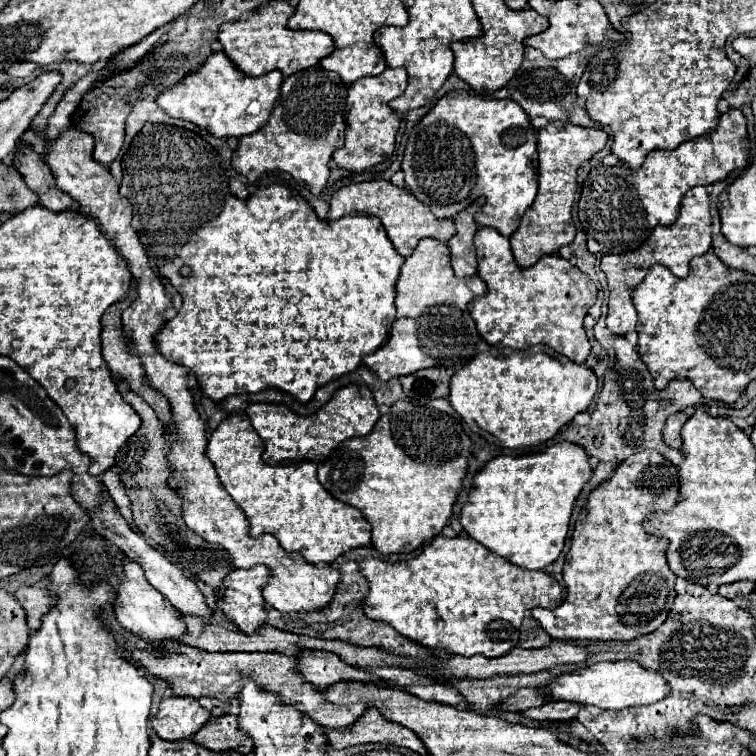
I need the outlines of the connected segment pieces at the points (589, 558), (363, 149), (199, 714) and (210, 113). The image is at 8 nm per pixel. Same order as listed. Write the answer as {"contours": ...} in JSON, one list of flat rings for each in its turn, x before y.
{"contours":[[[656,450,632,454,628,460,624,460,624,464,616,468,612,478,598,484,590,492,588,502,576,520,572,546,564,562,566,598,554,610,532,610,532,616,554,640,634,640,638,636,654,632,666,620,676,598,676,576,670,572,666,562,668,540,646,534,646,530,642,528,642,520,652,512,668,512,676,504,678,494,678,468]],[[386,68,380,76,360,78,350,86,348,114,346,114,346,124,348,124,346,144,344,148,332,154,332,160,338,168,366,170,370,166,388,160,394,154,394,138,400,126,400,118,396,116,396,112,392,112,388,102,396,96,402,96,402,92,406,90,406,80,408,74,404,72,404,68,394,68,394,70]],[[170,696,162,698,156,716,150,720,150,726,162,740,174,742,192,738,208,720,210,712,206,712,196,698]],[[214,52,206,58,206,62,200,66,200,70,190,72,174,86,166,88,158,98,156,104,166,110,172,118,182,118,188,122,194,122,200,128,206,128,216,138,230,138,230,136,246,136,262,128,266,124,274,100,280,92,284,76,274,70,258,78,248,78,232,62,224,52]]]}

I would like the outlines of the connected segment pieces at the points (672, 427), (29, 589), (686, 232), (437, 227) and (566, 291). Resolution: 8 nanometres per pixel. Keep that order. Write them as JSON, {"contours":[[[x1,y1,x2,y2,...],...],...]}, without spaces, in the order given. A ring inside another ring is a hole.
{"contours":[[[684,412,672,414,672,416,666,420,666,426,664,426,664,442,666,442,670,448,680,448,680,446,682,446,680,430,682,430,682,426,684,426,686,420,688,420,688,416,686,416]],[[22,586,14,594,28,614,28,628,38,630,42,624,42,616,46,616,58,602,58,596,52,596,46,588,38,586]],[[696,186,684,194,684,200,680,204,680,216,670,226,660,226,652,230,652,236,636,250,624,252,624,254,606,254,600,260,600,268,608,278,610,298,608,298,608,316,606,326,618,334,624,336,626,332,636,328,636,308,630,300,630,292,644,280,648,268,652,264,666,266,674,276,686,276,688,264,694,256,706,254,712,246,710,236,710,204,708,204,708,192,704,186]],[[372,180,372,182,360,182,360,184,350,184,350,186,342,186,340,190,336,190,330,198,330,210,328,210,328,220,338,220,346,214,354,214,354,212,364,212,364,214,372,214,376,218,380,218,390,242,394,244,396,252,400,256,410,256,416,248,416,244,422,238,436,238,440,242,448,242,454,234,454,222,452,220,438,220,430,208,426,204,422,204,416,196,412,196,412,192,408,192,406,188,398,188,392,182,386,180]],[[478,228,474,246,478,276,488,286,486,296,474,300,470,306,470,316,474,318,480,336,490,346,508,346,514,350,546,344,572,362,584,364,590,354,590,340,582,320,596,302,596,284,580,272,580,268,572,266,564,258,558,258,556,254,542,256,530,268,518,268,512,258,508,238,494,228]]]}

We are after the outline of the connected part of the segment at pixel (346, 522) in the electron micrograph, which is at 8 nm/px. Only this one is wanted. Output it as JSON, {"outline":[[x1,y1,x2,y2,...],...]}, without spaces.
{"outline":[[230,414,212,432,206,456,214,464,224,490,244,510,254,538,272,534,284,550,302,554,310,564,332,564,352,548,370,544,370,524,350,504,332,498,316,478,316,464,268,466,262,462,262,440,246,414]]}

